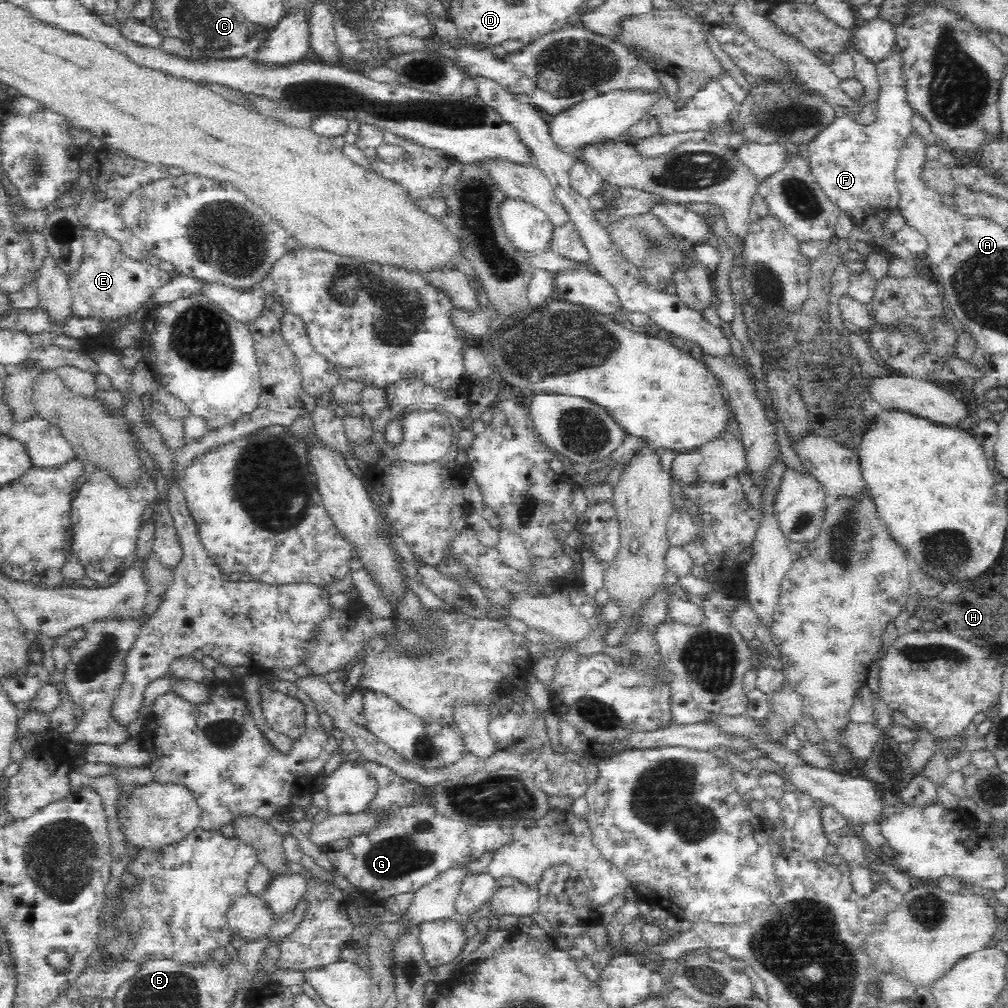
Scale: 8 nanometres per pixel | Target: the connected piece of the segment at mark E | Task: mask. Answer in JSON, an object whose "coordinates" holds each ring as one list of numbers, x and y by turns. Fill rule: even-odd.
{"coordinates":[[83,230,83,255,80,271,70,277,69,285,76,317,101,318,117,321,136,312,156,288,171,282,168,272,156,262,143,263,130,260,122,253,120,245,100,232]]}

